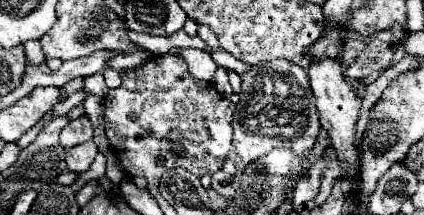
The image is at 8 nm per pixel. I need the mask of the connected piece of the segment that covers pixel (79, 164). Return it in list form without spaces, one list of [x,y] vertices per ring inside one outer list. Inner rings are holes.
[[[90,140],[90,142],[82,142],[78,146],[72,146],[66,150],[66,164],[68,164],[68,170],[80,174],[80,172],[86,172],[90,168],[90,164],[94,162],[94,156],[98,154],[96,150],[96,144]]]

